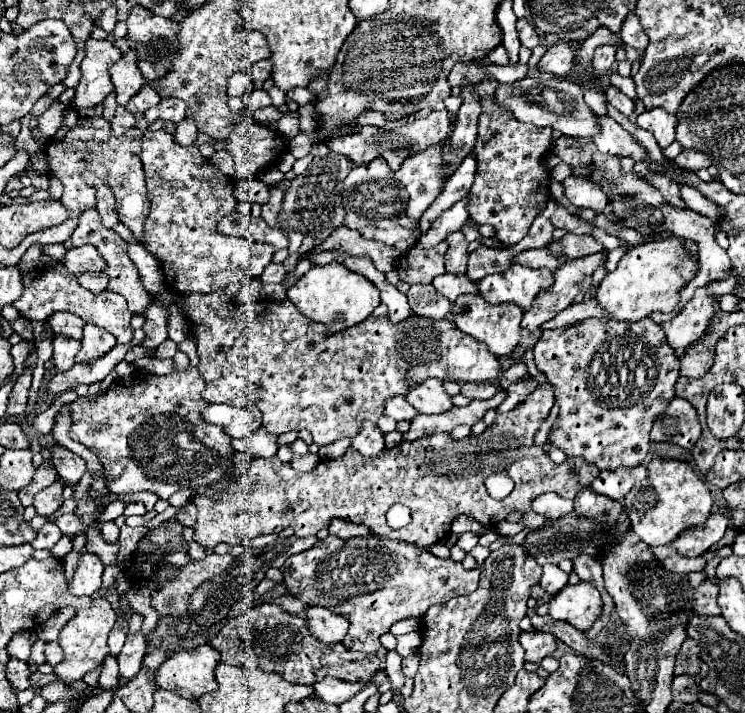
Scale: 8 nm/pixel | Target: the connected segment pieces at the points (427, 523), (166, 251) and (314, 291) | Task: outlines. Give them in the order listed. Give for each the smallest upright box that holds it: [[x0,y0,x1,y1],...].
[[192,385,600,547],[140,129,274,295],[288,263,380,333]]

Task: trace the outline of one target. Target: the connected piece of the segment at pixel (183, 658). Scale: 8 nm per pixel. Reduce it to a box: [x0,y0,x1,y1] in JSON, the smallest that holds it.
[158,643,220,697]

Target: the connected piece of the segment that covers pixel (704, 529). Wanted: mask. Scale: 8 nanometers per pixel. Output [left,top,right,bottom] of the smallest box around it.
[670,513,728,557]

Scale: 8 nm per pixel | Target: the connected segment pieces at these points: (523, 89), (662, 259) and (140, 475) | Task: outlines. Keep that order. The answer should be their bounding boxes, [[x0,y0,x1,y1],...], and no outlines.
[[492,77,598,137],[596,239,698,321],[68,367,234,499]]

